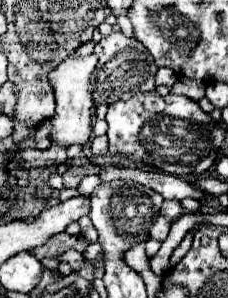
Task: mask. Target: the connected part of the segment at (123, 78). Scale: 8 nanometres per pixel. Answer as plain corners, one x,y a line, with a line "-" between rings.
112,32
110,36
104,36
96,44
94,52
98,56
96,78
92,82
94,104
98,104
98,102
110,102
112,104
118,100
128,100
136,92
150,92
156,88
154,74
158,68
150,56
150,52
146,52
146,48
136,38
130,38
122,32

